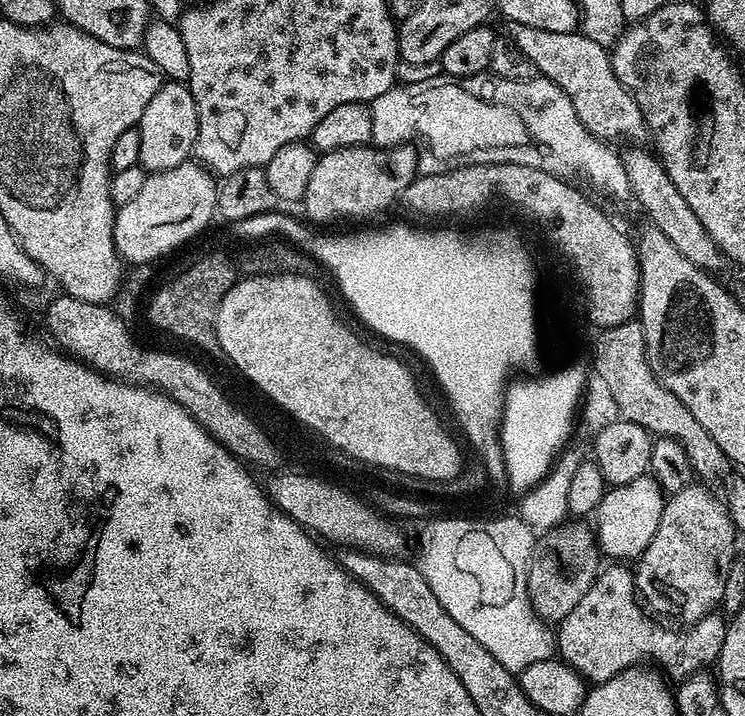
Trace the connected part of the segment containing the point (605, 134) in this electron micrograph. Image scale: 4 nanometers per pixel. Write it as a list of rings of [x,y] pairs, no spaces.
[[[513,20],[505,23],[505,37],[522,50],[535,64],[537,73],[554,82],[567,94],[576,116],[597,139],[626,138],[632,144],[642,144],[650,133],[636,99],[626,91],[613,72],[611,55],[583,32],[557,34],[540,31],[537,27],[524,27]]]

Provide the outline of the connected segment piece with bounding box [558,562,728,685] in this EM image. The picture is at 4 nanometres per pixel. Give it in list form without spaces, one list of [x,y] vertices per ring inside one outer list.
[[[620,562],[609,565],[597,575],[590,590],[582,594],[578,606],[574,606],[574,610],[570,610],[570,614],[566,614],[566,618],[558,624],[559,659],[570,664],[585,681],[601,684],[619,672],[647,661],[644,659],[652,655],[661,664],[659,667],[665,677],[673,676],[673,681],[680,682],[707,669],[708,663],[719,657],[728,629],[723,615],[704,616],[691,626],[681,627],[681,632],[663,628],[660,625],[663,623],[646,611],[636,590],[633,569]]]

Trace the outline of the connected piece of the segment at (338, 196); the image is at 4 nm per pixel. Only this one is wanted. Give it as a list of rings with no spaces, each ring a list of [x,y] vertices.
[[[405,142],[395,148],[382,148],[372,144],[346,146],[342,150],[323,153],[310,174],[306,194],[302,201],[303,215],[313,225],[332,226],[335,220],[348,220],[351,216],[372,216],[387,204],[399,201],[406,186],[415,184],[420,156],[416,144]]]

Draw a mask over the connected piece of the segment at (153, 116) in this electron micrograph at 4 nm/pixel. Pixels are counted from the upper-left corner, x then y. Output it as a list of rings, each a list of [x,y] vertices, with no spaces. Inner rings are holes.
[[[179,80],[161,83],[158,94],[154,94],[154,98],[150,98],[150,103],[146,105],[146,110],[142,110],[138,127],[142,138],[139,165],[145,172],[161,172],[189,163],[197,146],[198,106],[187,83]]]

